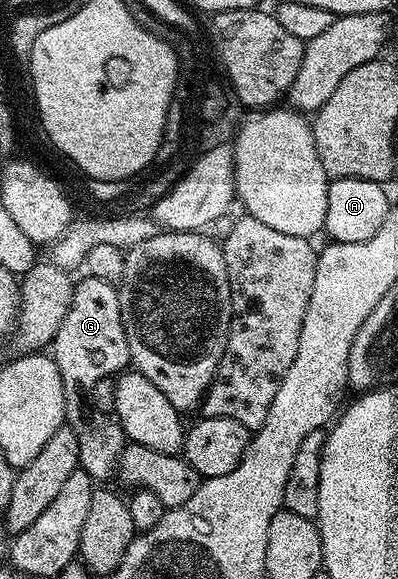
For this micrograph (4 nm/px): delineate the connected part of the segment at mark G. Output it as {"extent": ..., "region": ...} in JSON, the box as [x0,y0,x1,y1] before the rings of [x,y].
{"extent":[53,276,131,480],"region":[[[86,276],[80,277],[74,283],[75,291],[71,297],[71,303],[69,304],[69,312],[65,312],[65,320],[61,320],[61,328],[57,328],[55,333],[55,340],[53,343],[53,357],[57,364],[57,372],[61,372],[61,384],[65,388],[65,422],[66,425],[73,428],[73,432],[77,432],[77,448],[79,449],[79,469],[84,470],[86,474],[93,480],[100,480],[99,478],[107,478],[116,473],[117,463],[123,447],[125,445],[125,435],[121,424],[112,417],[111,414],[103,414],[95,405],[91,397],[93,396],[93,388],[97,388],[97,380],[102,378],[111,378],[112,376],[118,375],[120,372],[128,369],[131,357],[129,356],[129,344],[125,340],[125,328],[121,324],[121,300],[119,299],[119,292],[116,287],[109,285],[105,280],[97,280],[96,278],[88,278]]]}

